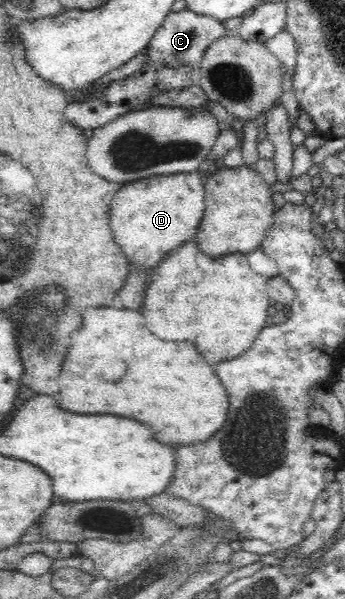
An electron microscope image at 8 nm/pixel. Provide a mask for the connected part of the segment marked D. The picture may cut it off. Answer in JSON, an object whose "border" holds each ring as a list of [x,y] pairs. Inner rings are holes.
{"border":[[[199,170],[191,173],[155,175],[152,178],[139,179],[137,182],[123,184],[121,191],[117,191],[111,203],[111,229],[117,245],[127,255],[129,263],[137,265],[143,270],[153,270],[166,257],[167,253],[185,241],[193,240],[201,218],[204,217],[204,182],[205,175]]]}

